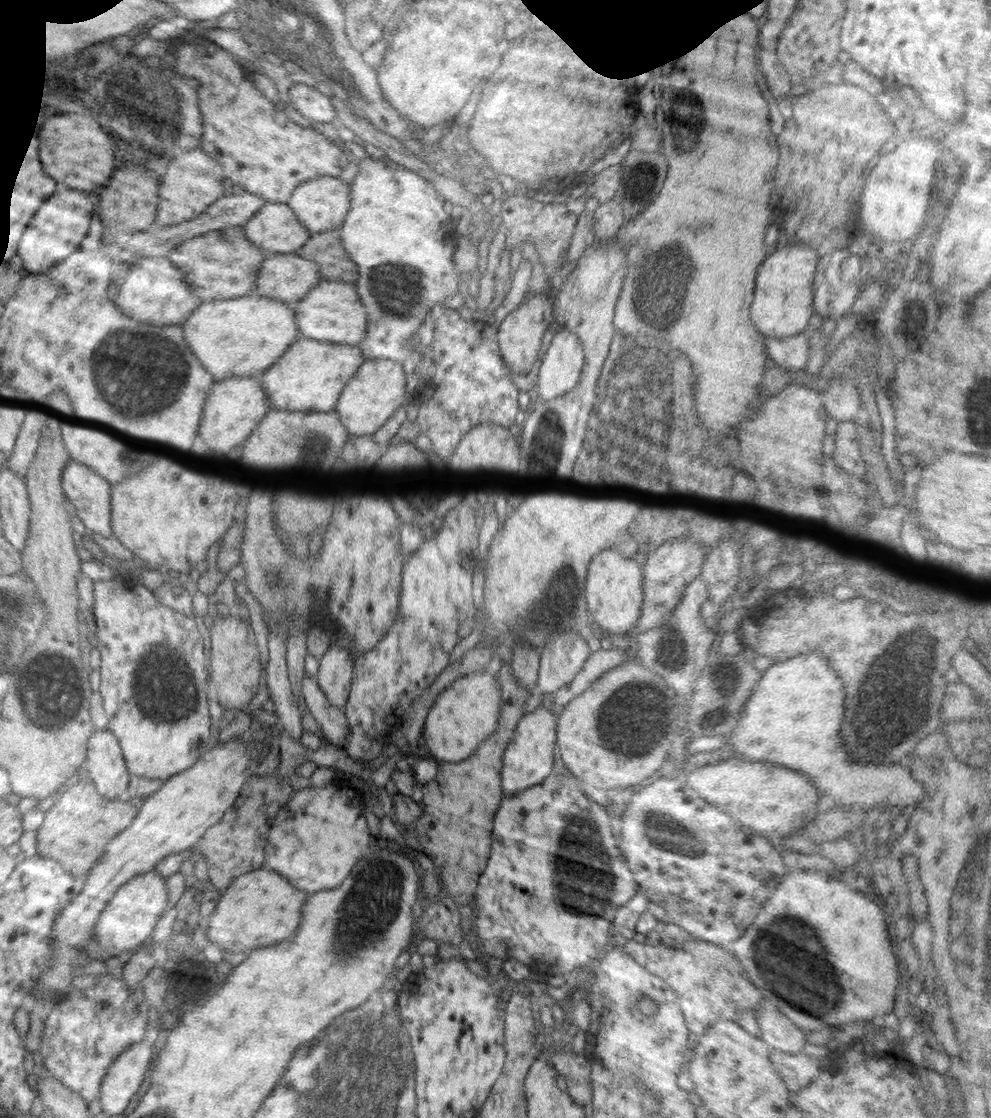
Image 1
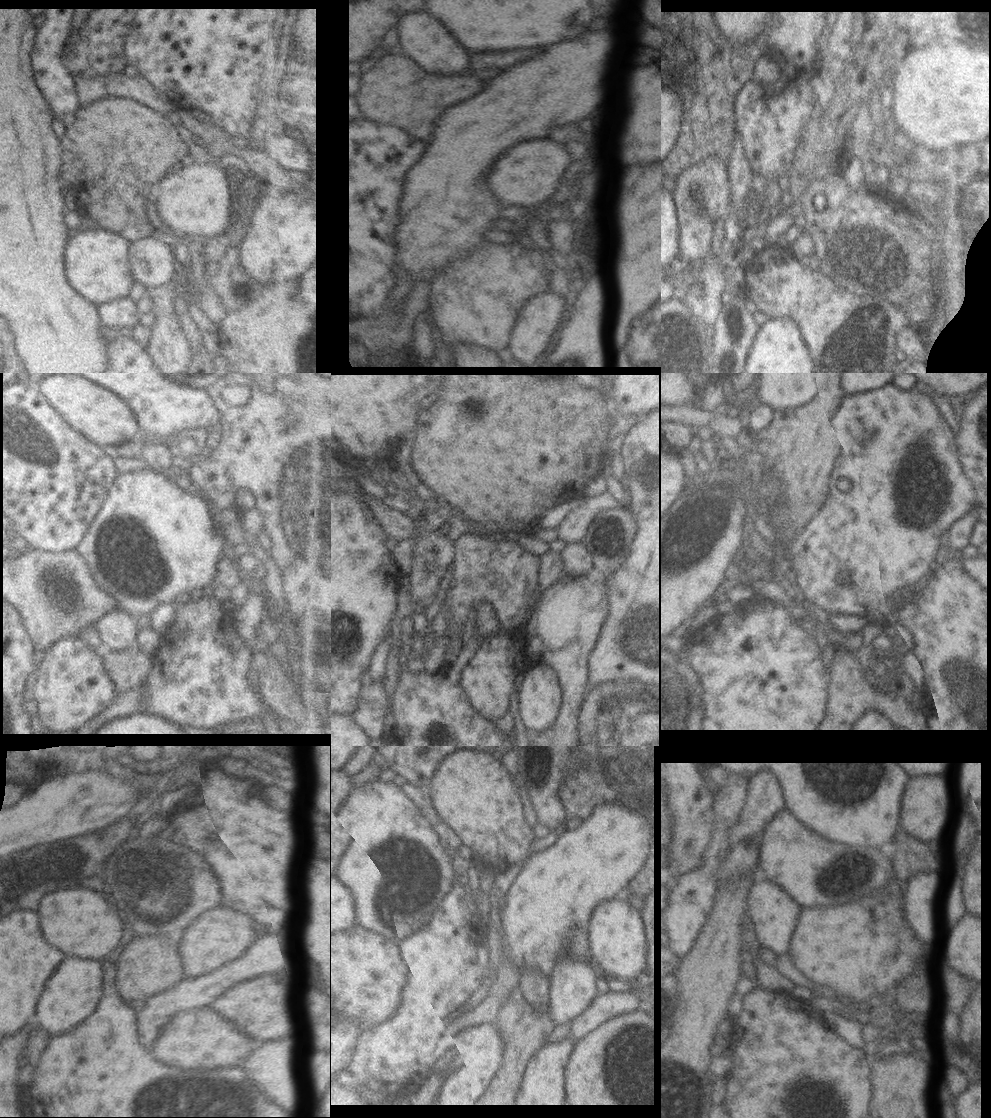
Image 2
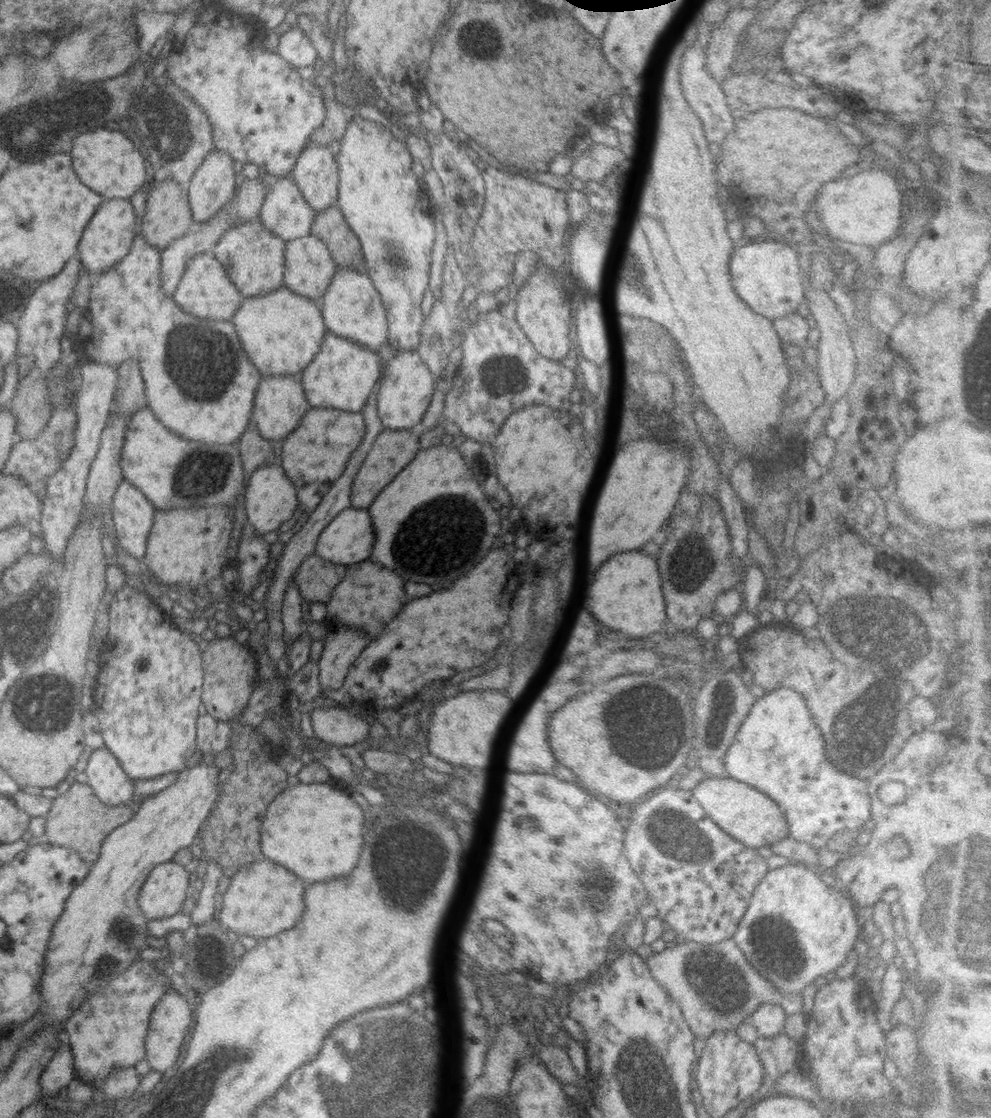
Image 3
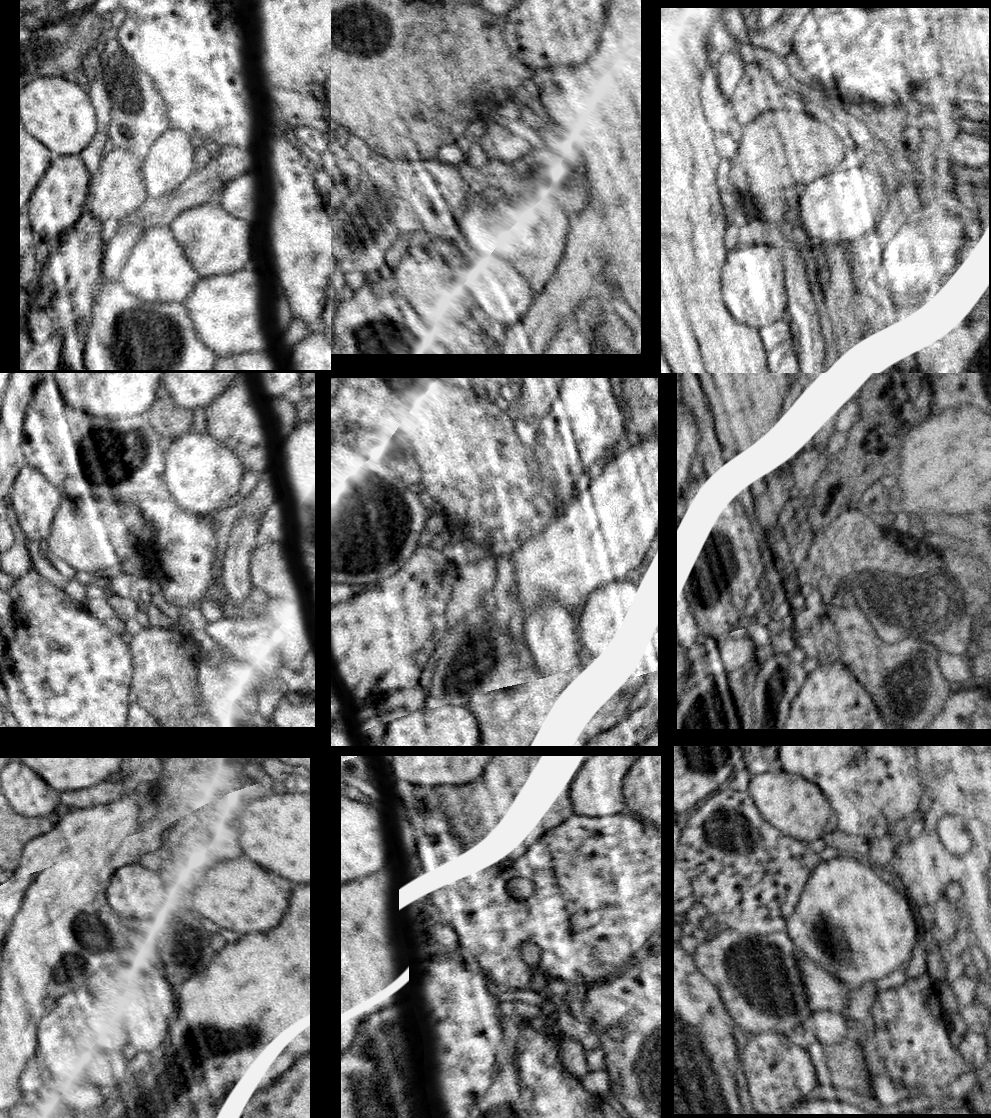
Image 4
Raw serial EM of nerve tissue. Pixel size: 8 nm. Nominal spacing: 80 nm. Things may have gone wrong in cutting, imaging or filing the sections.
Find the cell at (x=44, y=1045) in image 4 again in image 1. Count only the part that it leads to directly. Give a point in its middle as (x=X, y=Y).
(x=89, y=1028)

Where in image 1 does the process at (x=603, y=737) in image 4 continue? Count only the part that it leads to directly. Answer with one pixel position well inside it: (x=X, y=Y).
(x=527, y=761)

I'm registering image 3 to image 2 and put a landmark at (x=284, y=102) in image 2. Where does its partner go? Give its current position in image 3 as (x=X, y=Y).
(x=970, y=101)

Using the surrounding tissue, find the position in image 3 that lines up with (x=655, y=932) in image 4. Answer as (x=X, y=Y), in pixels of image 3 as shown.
(x=615, y=923)

